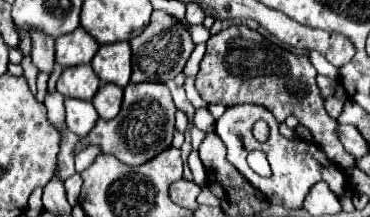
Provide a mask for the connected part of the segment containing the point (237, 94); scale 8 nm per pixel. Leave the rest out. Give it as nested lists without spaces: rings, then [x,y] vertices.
[[[232,25],[212,35],[206,43],[206,53],[196,75],[196,89],[206,103],[220,103],[226,107],[252,103],[266,107],[276,121],[284,121],[294,115],[304,127],[312,131],[318,147],[328,155],[328,159],[342,169],[354,167],[354,157],[350,157],[336,137],[338,123],[330,119],[324,109],[324,99],[316,85],[316,69],[312,67],[308,55],[290,53],[276,43],[262,37],[258,31],[246,25]]]

